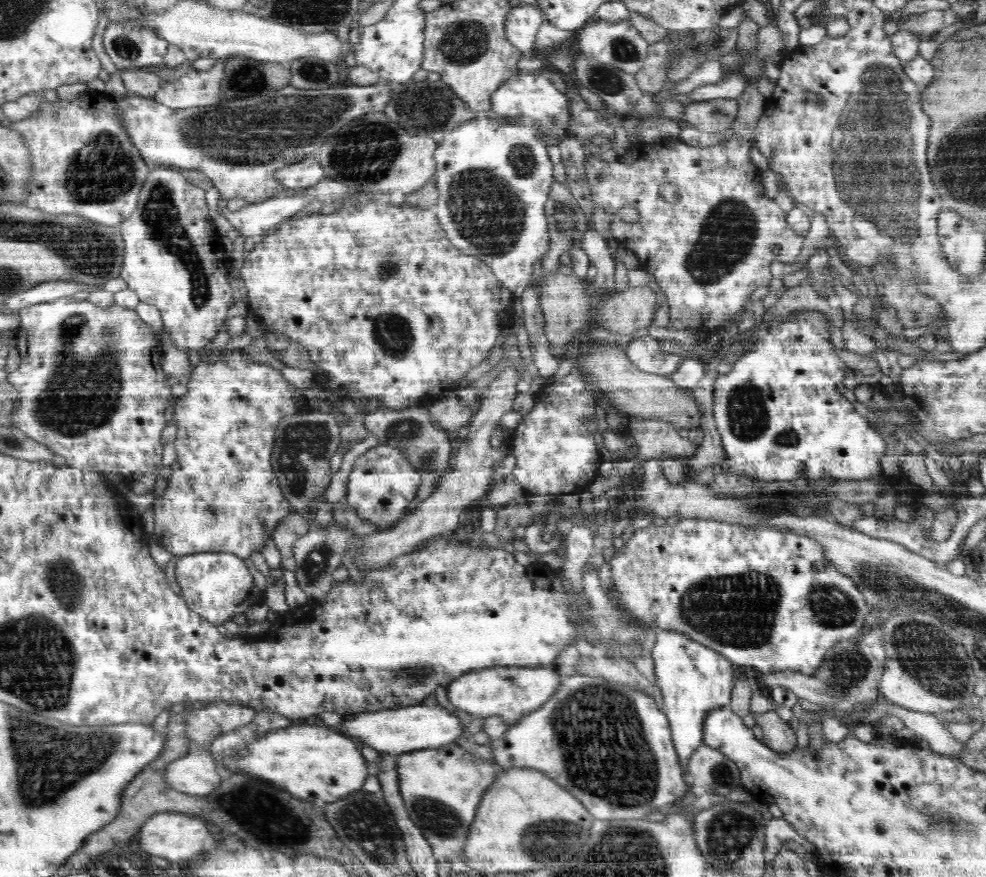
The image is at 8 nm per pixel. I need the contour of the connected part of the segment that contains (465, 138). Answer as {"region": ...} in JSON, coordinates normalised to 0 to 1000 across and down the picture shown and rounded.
{"region":[[[497,130],[490,131],[487,135],[475,137],[469,143],[466,143],[460,149],[454,151],[447,162],[444,163],[439,176],[443,189],[440,203],[445,218],[445,227],[441,233],[443,237],[443,250],[446,251],[445,254],[448,258],[448,262],[452,265],[454,274],[460,283],[468,285],[469,288],[475,292],[483,291],[493,303],[496,303],[501,315],[521,339],[526,339],[533,331],[533,326],[539,323],[542,312],[540,301],[546,299],[546,296],[550,296],[554,292],[554,287],[556,287],[556,281],[558,281],[558,266],[556,266],[556,247],[553,233],[563,204],[561,200],[561,186],[556,178],[556,171],[554,170],[554,165],[544,156],[544,148],[546,148],[546,144],[540,140],[540,136],[529,136],[529,138],[508,137]]]}

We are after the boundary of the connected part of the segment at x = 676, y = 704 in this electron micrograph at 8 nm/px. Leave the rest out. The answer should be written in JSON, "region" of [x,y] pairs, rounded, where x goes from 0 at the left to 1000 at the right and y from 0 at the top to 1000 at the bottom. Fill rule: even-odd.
{"region":[[[690,719],[666,721],[661,739],[664,773],[671,790],[672,804],[681,828],[681,840],[690,872],[697,876],[702,859],[713,848],[714,818],[723,807],[736,806],[741,799],[743,786],[743,756],[713,734],[694,725]]]}

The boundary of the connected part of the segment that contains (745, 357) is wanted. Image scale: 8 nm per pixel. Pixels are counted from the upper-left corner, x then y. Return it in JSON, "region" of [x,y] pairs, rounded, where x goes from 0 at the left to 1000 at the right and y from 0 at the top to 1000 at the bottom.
{"region":[[[817,353],[817,356],[807,356],[803,360],[799,360],[794,369],[787,373],[769,372],[770,376],[764,380],[761,385],[757,385],[757,391],[764,392],[764,398],[756,401],[748,412],[742,415],[742,422],[735,428],[728,428],[724,436],[724,458],[723,458],[723,481],[730,496],[730,502],[735,515],[734,525],[729,529],[732,538],[740,538],[740,540],[748,540],[748,543],[757,543],[767,547],[779,548],[807,548],[809,546],[816,547],[837,547],[839,543],[848,547],[876,547],[889,543],[895,539],[892,520],[898,514],[898,502],[890,495],[864,463],[863,453],[857,450],[854,446],[854,434],[857,432],[855,425],[860,418],[854,409],[848,405],[848,398],[841,383],[841,365],[839,360],[829,353]]]}

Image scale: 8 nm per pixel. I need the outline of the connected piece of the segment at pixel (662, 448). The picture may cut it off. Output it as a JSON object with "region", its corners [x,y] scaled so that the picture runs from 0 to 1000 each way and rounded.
{"region":[[[638,474],[635,485],[645,503],[646,515],[643,525],[647,529],[670,522],[674,515],[685,522],[697,522],[706,515],[707,509],[698,499],[690,498],[688,488],[677,480]]]}

